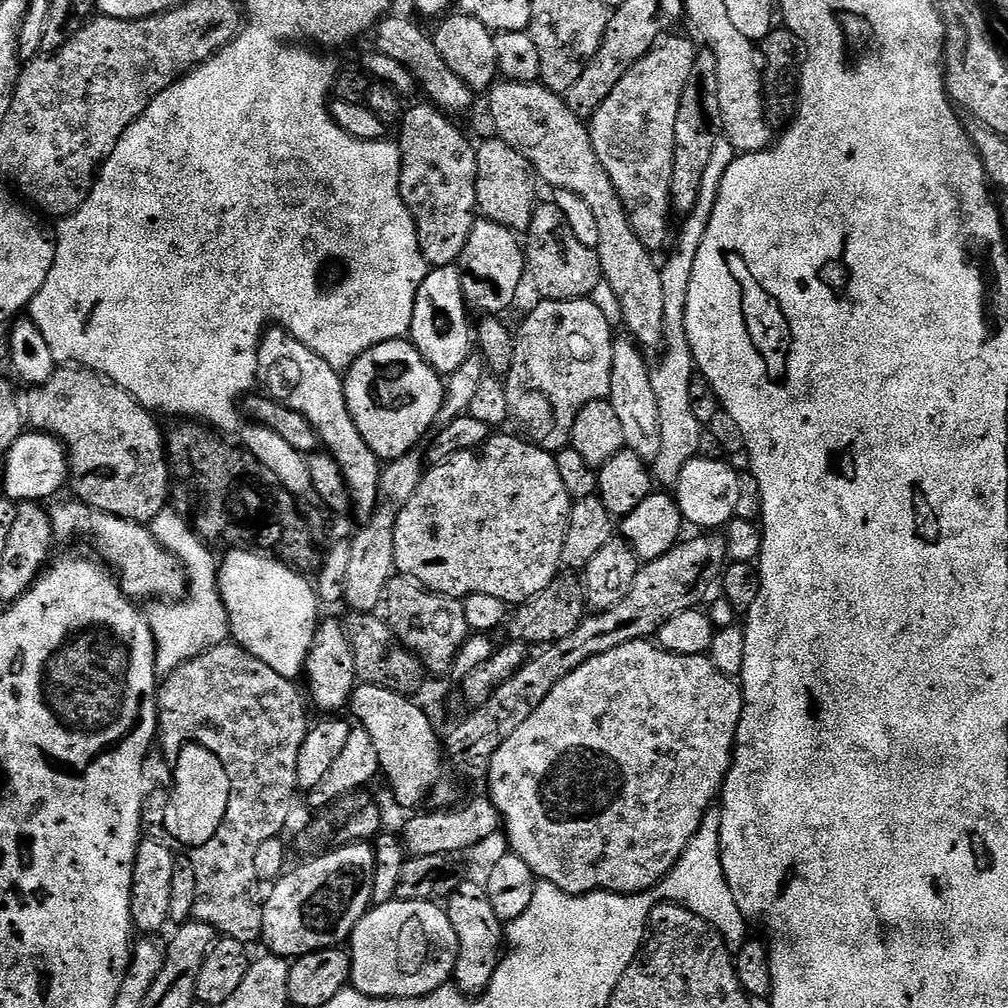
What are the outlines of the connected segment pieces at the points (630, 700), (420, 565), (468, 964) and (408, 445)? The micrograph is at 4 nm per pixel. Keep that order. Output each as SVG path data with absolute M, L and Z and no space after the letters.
M645 638L626 642L626 646L618 646L606 654L598 654L594 658L590 658L590 662L582 662L582 666L578 666L578 670L574 670L574 674L566 674L566 678L562 678L562 682L558 682L554 686L554 690L550 690L550 694L546 694L546 698L542 698L542 706L538 706L538 710L534 710L534 714L530 714L530 718L526 718L526 722L522 722L522 726L518 726L518 730L514 730L514 734L510 734L510 738L506 738L506 742L502 742L502 746L498 746L498 750L492 755L486 777L486 785L488 784L486 796L498 810L502 821L503 835L508 835L507 847L515 852L518 858L522 858L522 862L526 862L526 866L530 866L530 870L534 870L537 881L558 886L558 890L571 896L585 896L591 892L617 892L619 896L635 896L637 892L649 892L676 865L678 858L682 858L682 854L690 846L690 840L694 838L694 834L698 834L698 830L702 826L702 818L709 808L717 803L718 797L723 793L724 779L728 777L728 772L732 769L732 758L736 751L736 731L738 730L738 722L742 718L743 709L743 687L733 677L722 674L722 670L718 670L718 666L714 666L712 657L708 654L679 656L661 648L659 643Z
M493 435L475 452L454 454L425 471L414 498L400 511L394 526L394 562L399 575L418 578L422 586L440 596L490 594L509 606L522 605L550 586L562 568L562 546L574 501L562 486L555 455L516 436Z
M468 879L458 886L458 890L454 890L454 894L448 896L446 911L450 926L454 926L454 934L458 934L460 939L460 953L452 971L452 980L465 996L479 998L490 986L505 951L505 925L498 914L494 914L494 906L490 906L490 894L486 894L483 883L475 884Z
M408 338L382 342L374 346L346 369L343 381L346 402L358 426L358 434L366 438L366 446L370 446L370 450L374 450L374 454L384 462L396 460L399 456L405 456L407 452L413 451L417 447L416 443L433 431L432 423L440 420L440 412L444 409L445 381L440 373L424 360Z

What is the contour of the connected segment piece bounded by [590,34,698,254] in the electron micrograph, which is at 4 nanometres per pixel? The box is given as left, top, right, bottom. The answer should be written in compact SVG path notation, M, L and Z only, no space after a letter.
M676 34L665 35L641 60L634 62L630 70L626 70L626 78L622 78L622 82L614 86L610 98L602 102L590 121L594 154L598 154L598 162L602 162L606 174L610 174L610 182L614 182L618 198L622 198L622 206L626 206L626 214L634 230L653 254L659 253L659 248L667 249L674 236L674 211L671 202L671 175L674 172L675 154L674 122L678 118L682 90L686 90L686 82L690 78L690 70L694 70L698 51L695 39L692 41L684 36L672 35Z

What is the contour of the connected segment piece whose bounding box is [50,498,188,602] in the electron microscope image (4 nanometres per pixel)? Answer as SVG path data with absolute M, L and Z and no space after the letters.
M75 498L69 500L69 504L53 503L51 505L53 537L60 539L61 536L64 540L72 540L75 536L88 536L89 542L96 547L97 554L95 553L95 555L115 573L120 589L129 598L152 596L148 598L176 602L185 595L188 587L188 574L184 570L184 565L180 563L177 556L167 552L156 541L151 527L133 520L124 520L121 516L103 512L97 508L91 508L89 504L81 504Z

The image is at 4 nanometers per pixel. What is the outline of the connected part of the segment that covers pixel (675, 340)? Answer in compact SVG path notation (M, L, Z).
M721 142L714 146L714 149L711 153L711 157L709 159L709 163L704 172L704 176L702 176L702 184L700 186L700 192L698 194L697 203L694 206L692 212L685 217L685 220L683 221L685 222L685 224L682 225L681 228L679 225L678 235L675 237L674 247L671 249L671 252L673 251L672 257L670 257L669 260L665 262L665 264L662 264L662 267L660 268L660 277L662 278L662 294L666 294L666 322L664 323L664 346L662 349L662 355L664 355L664 357L661 358L660 365L658 365L657 368L655 365L655 367L651 369L651 373L652 385L654 386L654 398L658 398L658 414L660 415L660 425L662 426L662 450L658 454L658 458L656 459L656 461L654 461L654 476L655 479L659 481L659 483L661 480L662 483L668 484L664 486L675 485L676 480L682 474L682 466L686 466L686 462L690 462L691 460L693 460L697 456L697 452L699 450L699 438L702 431L702 426L698 422L698 418L694 418L694 414L690 410L690 382L692 381L694 375L694 361L692 358L692 347L690 346L690 338L688 337L688 311L686 310L686 298L688 297L688 291L690 290L690 278L694 274L694 258L698 258L698 246L702 246L702 238L706 238L706 226L710 226L710 218L713 217L714 208L715 206L717 206L717 198L718 194L720 193L722 178L725 177L726 170L728 170L730 165L733 164L735 157L736 151L732 144L729 144L727 142Z

